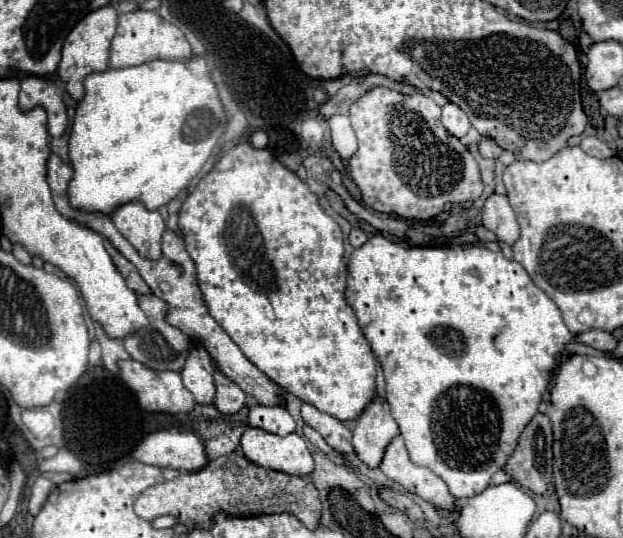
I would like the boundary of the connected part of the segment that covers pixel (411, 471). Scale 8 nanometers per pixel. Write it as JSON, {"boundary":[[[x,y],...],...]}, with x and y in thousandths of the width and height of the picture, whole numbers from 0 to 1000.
{"boundary":[[[637,809],[618,838],[612,875],[657,916],[673,920],[679,931],[692,935],[698,946],[730,946],[730,924],[721,916],[717,898],[701,887],[692,872],[660,861],[647,812]]]}

